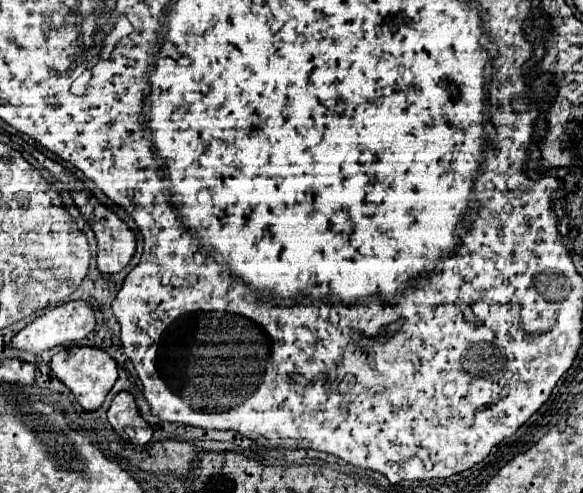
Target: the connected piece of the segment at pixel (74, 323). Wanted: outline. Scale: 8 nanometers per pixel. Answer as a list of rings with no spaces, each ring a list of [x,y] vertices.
[[[77,300],[77,302],[65,302],[49,312],[45,312],[43,316],[39,316],[35,322],[27,324],[21,332],[17,332],[11,342],[9,342],[9,348],[15,348],[15,350],[27,350],[27,352],[33,352],[33,354],[41,354],[45,350],[51,350],[51,348],[57,348],[57,346],[63,346],[67,342],[75,342],[75,340],[81,340],[85,338],[91,330],[95,328],[95,316],[93,316],[93,310]]]

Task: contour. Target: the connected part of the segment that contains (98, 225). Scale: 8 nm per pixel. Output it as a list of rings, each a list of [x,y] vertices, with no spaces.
[[[95,206],[93,214],[83,214],[97,238],[97,270],[105,274],[121,272],[135,254],[135,234],[105,206]]]

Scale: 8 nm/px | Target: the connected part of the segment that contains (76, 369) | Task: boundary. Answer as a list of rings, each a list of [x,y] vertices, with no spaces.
[[[73,346],[73,348],[59,350],[51,358],[51,370],[73,392],[75,400],[87,412],[97,410],[103,404],[105,396],[109,394],[109,390],[113,388],[113,384],[117,380],[117,362],[107,352],[103,352],[99,348],[87,348],[87,346]]]

